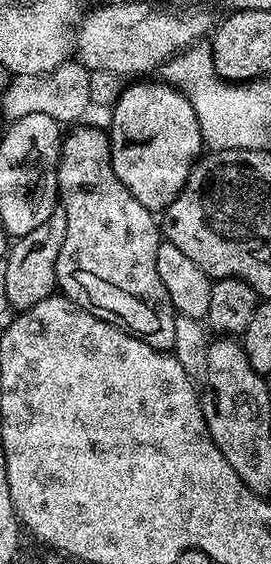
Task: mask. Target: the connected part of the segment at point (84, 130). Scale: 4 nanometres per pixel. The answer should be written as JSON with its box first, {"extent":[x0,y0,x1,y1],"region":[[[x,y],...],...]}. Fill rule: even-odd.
{"extent":[55,124,176,350],"region":[[[79,124],[71,135],[64,137],[59,151],[59,202],[65,223],[65,244],[57,256],[55,280],[62,297],[76,302],[93,316],[121,328],[126,334],[140,338],[158,350],[173,348],[173,324],[176,312],[161,284],[157,272],[157,248],[161,241],[161,226],[156,215],[141,204],[117,180],[111,163],[111,140],[106,129],[98,130],[92,124]]]}

